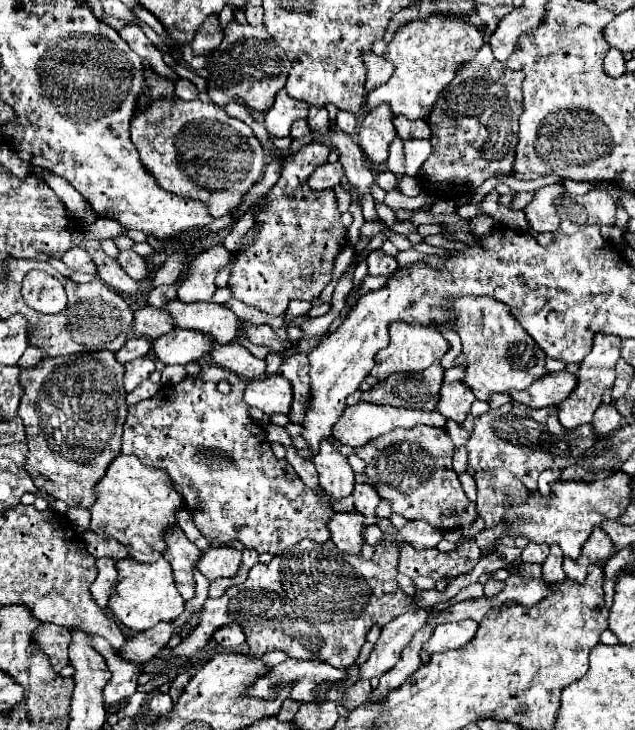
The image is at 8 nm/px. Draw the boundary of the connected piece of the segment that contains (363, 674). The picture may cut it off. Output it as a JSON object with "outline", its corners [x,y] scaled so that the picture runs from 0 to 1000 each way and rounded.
{"outline":[[[680,834],[643,837],[605,856],[602,870],[592,878],[580,905],[567,911],[567,930],[598,927],[605,919],[617,916],[627,908],[633,889],[649,878],[652,867],[668,859],[677,840]]]}

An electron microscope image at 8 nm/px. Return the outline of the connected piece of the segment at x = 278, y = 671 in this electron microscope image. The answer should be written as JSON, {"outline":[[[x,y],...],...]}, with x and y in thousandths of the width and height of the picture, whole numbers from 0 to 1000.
{"outline":[[[450,903],[447,908],[435,911],[425,916],[425,922],[413,930],[406,930],[406,936],[397,938],[397,944],[391,947],[391,952],[397,955],[409,955],[409,958],[428,958],[431,952],[425,949],[425,941],[435,936],[454,936],[454,933],[466,933],[463,947],[460,947],[460,958],[472,960],[472,963],[485,963],[491,958],[498,958],[498,944],[510,936],[520,936],[523,944],[513,949],[513,955],[520,958],[523,949],[529,947],[529,933],[535,933],[545,925],[545,919],[535,919],[529,914],[523,914],[513,905],[498,905],[498,903]]]}

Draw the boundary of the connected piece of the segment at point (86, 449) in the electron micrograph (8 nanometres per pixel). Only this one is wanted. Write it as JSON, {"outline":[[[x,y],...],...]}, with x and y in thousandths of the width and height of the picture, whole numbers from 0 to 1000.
{"outline":[[[148,481],[113,489],[69,489],[54,503],[31,503],[31,527],[38,533],[28,568],[38,577],[44,607],[44,648],[54,664],[98,684],[107,695],[142,697],[151,686],[151,664],[167,640],[189,623],[189,601],[202,568],[195,536],[195,500],[189,500],[176,481]]]}

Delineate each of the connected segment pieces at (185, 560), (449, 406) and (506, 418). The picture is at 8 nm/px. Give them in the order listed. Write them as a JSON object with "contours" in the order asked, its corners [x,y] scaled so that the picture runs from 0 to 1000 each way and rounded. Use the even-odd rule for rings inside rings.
{"contours":[[[[283,722],[265,725],[265,749],[258,755],[258,766],[271,774],[277,804],[287,812],[290,823],[299,823],[309,815],[306,812],[306,801],[309,801],[306,774],[315,760],[318,755],[293,738]]],[[[712,503],[699,511],[699,530],[693,533],[693,552],[690,563],[718,579],[728,579],[740,566],[740,555],[746,552],[743,533],[728,522],[734,503]]],[[[797,552],[787,560],[775,560],[762,568],[756,568],[753,574],[746,574],[746,590],[734,607],[737,615],[737,637],[746,645],[762,645],[762,642],[800,642],[806,651],[813,651],[835,673],[844,673],[844,659],[847,651],[860,642],[891,642],[901,634],[907,634],[910,623],[920,621],[926,612],[932,612],[929,607],[923,607],[926,601],[932,601],[935,585],[932,582],[913,582],[901,590],[888,588],[885,579],[879,577],[879,558],[854,558],[854,560],[838,560],[838,558],[825,558],[822,552]]]]}

